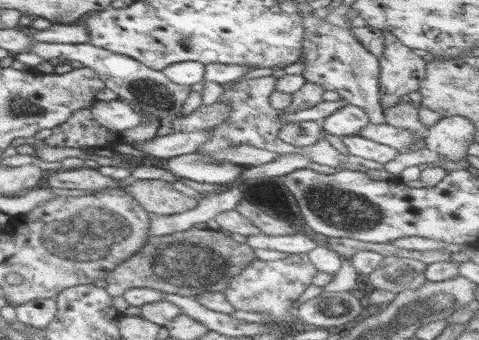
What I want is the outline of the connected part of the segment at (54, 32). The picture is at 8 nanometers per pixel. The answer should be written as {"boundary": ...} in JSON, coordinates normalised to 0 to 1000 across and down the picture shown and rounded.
{"boundary":[[[159,65],[152,71],[109,68],[102,82],[86,94],[69,94],[63,82],[50,85],[48,94],[73,124],[121,129],[127,141],[154,129],[182,129],[188,118],[177,76]]]}

